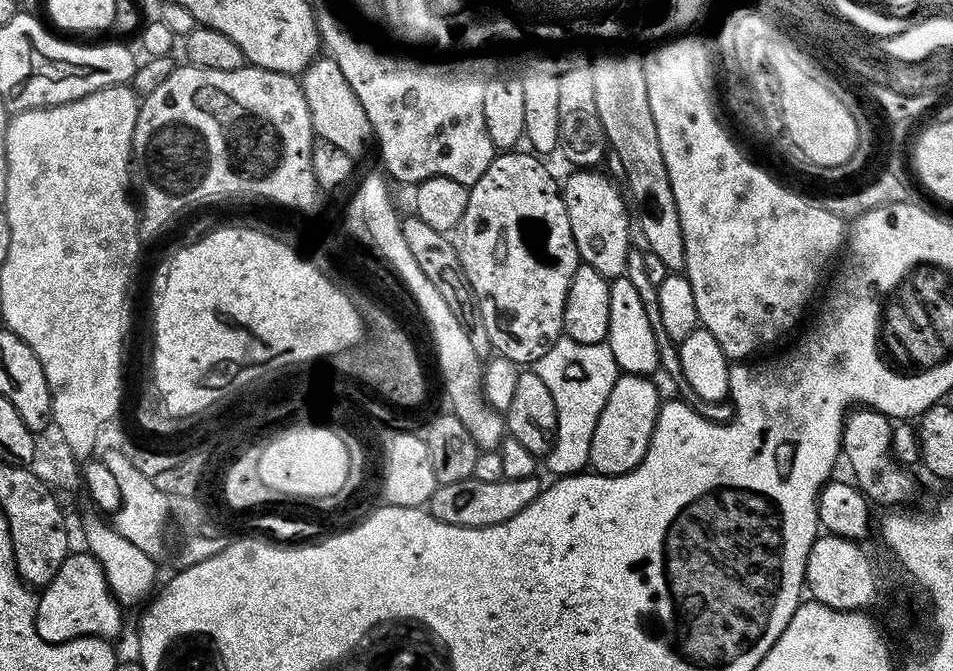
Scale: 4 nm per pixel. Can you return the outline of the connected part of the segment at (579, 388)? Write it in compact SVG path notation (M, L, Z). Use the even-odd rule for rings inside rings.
M562 338L557 344L550 346L550 350L546 350L541 360L536 361L534 370L538 378L542 378L542 382L546 382L546 387L550 389L558 414L556 441L546 457L548 468L556 478L583 473L589 467L590 438L594 438L594 426L598 426L598 414L602 414L602 406L606 406L606 398L610 398L610 390L614 390L614 382L618 375L614 354L609 350L607 343L579 344Z

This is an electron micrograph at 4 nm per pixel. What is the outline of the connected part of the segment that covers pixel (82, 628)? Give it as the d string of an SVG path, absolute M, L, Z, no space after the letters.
M87 550L73 551L62 562L58 574L43 585L36 602L38 638L46 642L66 643L79 636L113 638L124 624L122 605L113 596L100 563Z

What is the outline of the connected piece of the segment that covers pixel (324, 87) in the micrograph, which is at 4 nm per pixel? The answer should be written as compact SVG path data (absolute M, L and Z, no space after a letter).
M327 59L318 60L309 63L299 77L300 92L304 95L305 106L308 107L308 120L312 123L313 130L325 140L325 145L331 146L338 153L355 154L364 144L366 121L336 69Z

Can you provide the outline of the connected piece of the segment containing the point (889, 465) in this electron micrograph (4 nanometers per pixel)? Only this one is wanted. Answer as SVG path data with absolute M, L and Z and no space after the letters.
M852 410L844 421L842 456L852 467L851 479L873 505L908 506L916 492L916 480L909 469L898 463L892 455L892 430L894 424L881 412Z

